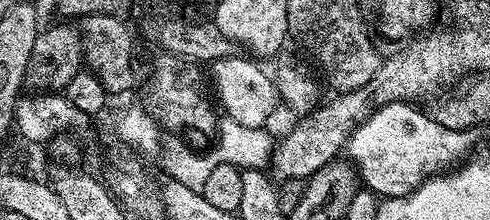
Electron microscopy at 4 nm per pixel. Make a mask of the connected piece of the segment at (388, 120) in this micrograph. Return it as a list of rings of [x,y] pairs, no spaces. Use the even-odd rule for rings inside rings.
[[[408,102],[388,104],[368,116],[368,120],[357,126],[346,141],[345,157],[356,167],[361,185],[374,194],[382,194],[383,199],[411,194],[427,178],[449,171],[471,153],[471,131],[444,128],[429,113],[424,114],[418,109]]]

